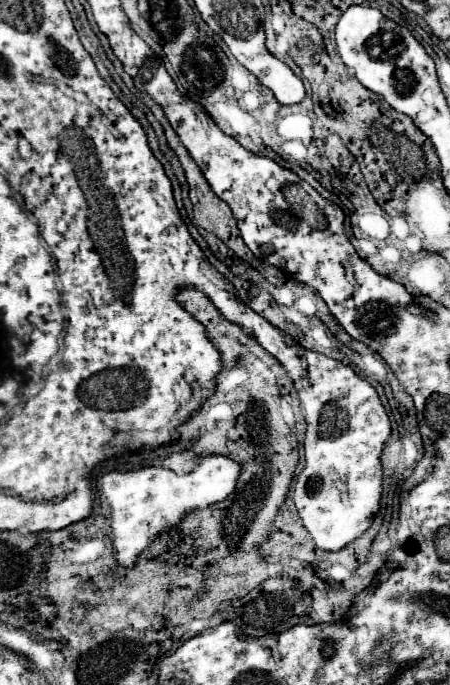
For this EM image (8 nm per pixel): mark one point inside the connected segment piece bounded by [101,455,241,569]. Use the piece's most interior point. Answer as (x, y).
(145, 503)

